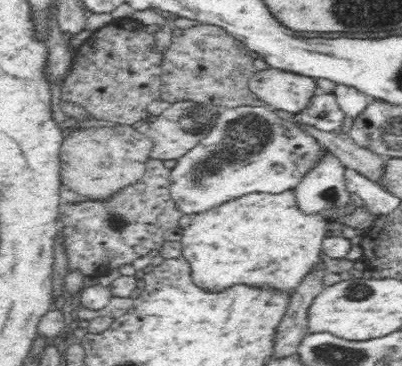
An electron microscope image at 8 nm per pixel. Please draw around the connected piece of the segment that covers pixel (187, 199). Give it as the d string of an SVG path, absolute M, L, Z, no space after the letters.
M256 103L252 106L234 108L223 106L218 112L215 127L213 126L195 147L182 155L175 168L170 171L170 199L181 215L192 217L248 193L273 194L294 189L314 167L313 163L317 161L322 148L313 136L276 115L267 104Z

